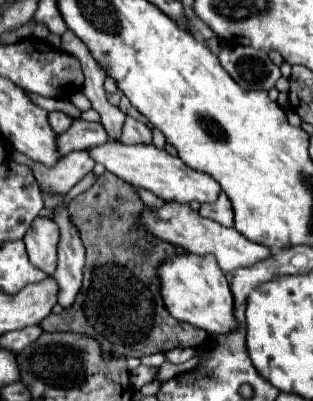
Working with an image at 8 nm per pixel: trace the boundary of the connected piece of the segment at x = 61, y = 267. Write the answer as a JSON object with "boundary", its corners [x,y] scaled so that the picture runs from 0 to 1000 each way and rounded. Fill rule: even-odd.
{"boundary":[[[188,524],[176,554],[195,569],[188,603],[188,658],[169,693],[182,698],[182,758],[220,768],[259,718],[265,658],[272,658],[272,618],[252,594],[246,569],[233,569],[214,524]]]}

